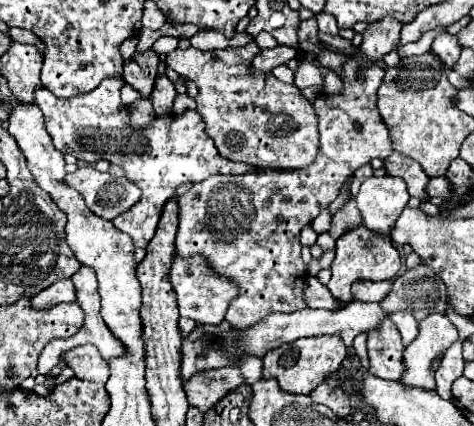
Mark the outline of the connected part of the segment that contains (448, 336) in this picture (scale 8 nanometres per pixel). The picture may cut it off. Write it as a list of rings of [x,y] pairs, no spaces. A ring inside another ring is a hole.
[[[428,314],[418,324],[418,336],[404,350],[406,372],[402,384],[420,386],[432,390],[436,386],[430,364],[436,356],[444,354],[446,348],[458,340],[458,330],[444,314]]]

